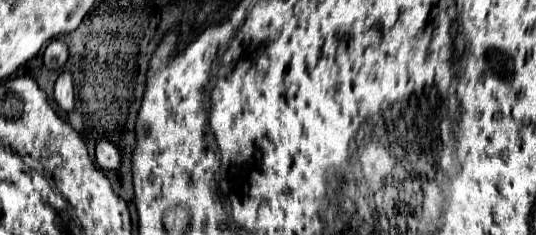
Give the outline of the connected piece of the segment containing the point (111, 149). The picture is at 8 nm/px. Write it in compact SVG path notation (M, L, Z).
M100 142L96 146L96 162L102 170L118 170L122 164L122 156L120 150L114 144L108 142Z

